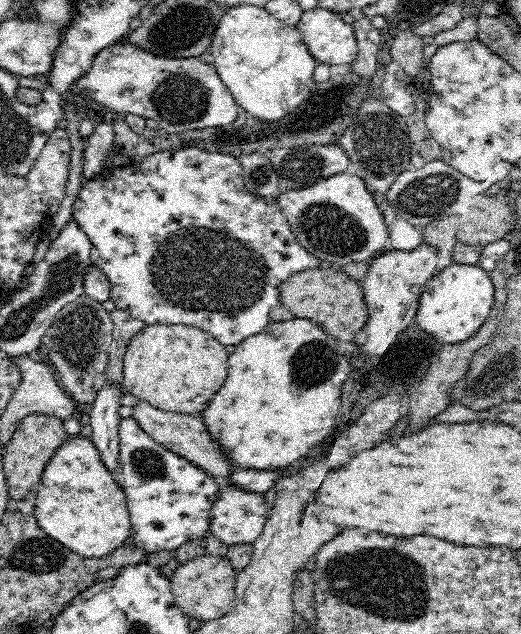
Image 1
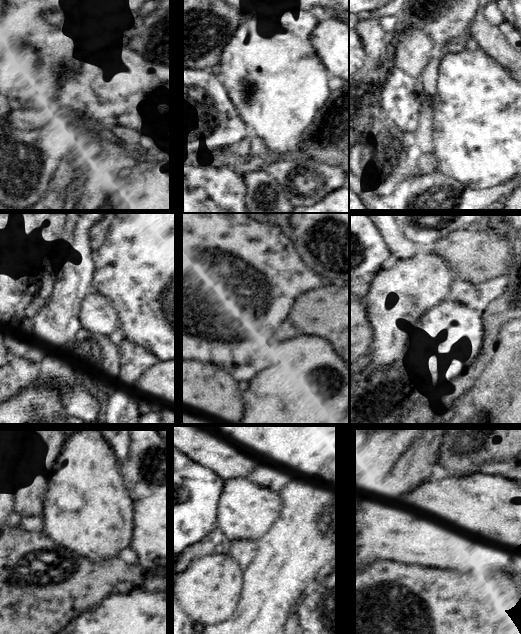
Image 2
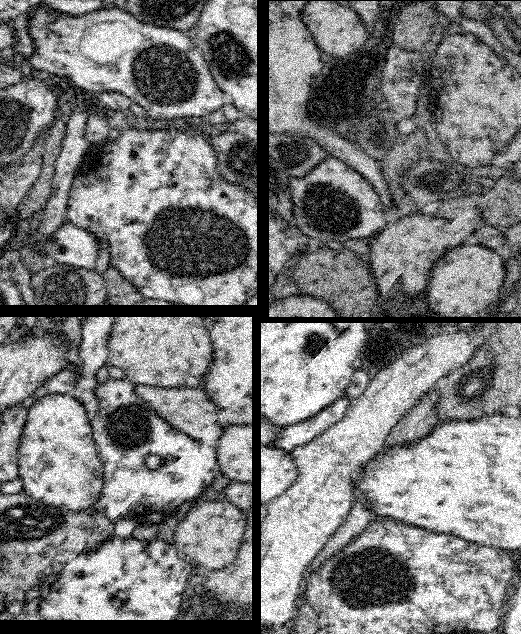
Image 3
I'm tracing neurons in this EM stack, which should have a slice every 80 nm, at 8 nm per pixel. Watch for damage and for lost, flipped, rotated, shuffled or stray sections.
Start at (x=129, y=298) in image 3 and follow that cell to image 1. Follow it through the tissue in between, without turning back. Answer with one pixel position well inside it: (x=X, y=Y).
(x=126, y=327)

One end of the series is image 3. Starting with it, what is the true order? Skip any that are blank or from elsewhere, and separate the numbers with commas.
3, 2, 1

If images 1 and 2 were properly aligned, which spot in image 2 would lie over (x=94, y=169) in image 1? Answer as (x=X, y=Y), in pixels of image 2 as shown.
(x=99, y=190)

